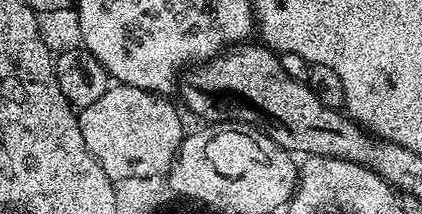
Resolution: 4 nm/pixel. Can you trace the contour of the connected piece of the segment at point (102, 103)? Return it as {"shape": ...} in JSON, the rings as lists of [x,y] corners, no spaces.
{"shape":[[[113,83],[95,103],[80,110],[77,122],[83,143],[113,182],[132,176],[168,174],[187,133],[181,126],[176,107],[169,100],[168,96],[146,89]]]}

